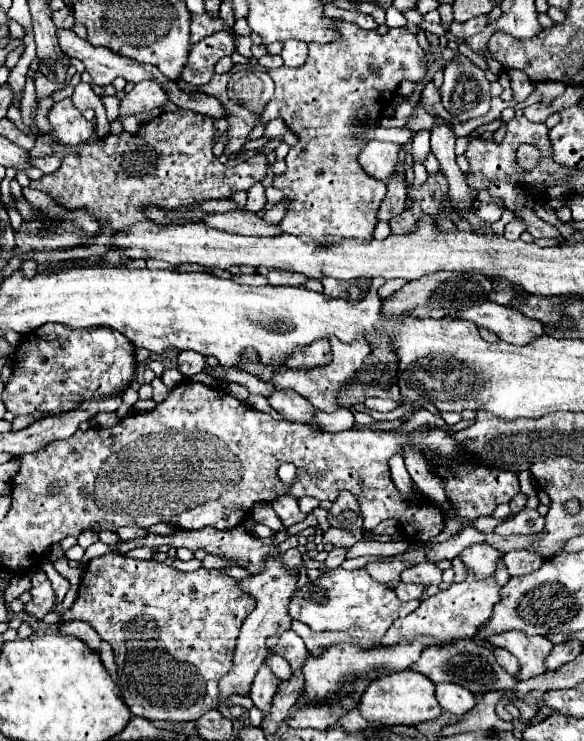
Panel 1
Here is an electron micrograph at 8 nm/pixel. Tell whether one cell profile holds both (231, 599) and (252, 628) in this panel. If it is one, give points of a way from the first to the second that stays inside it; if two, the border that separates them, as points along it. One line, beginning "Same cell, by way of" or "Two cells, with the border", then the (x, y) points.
Two cells, with the border (218, 700), (218, 685), (220, 679), (231, 669), (241, 626), (249, 616), (252, 616), (256, 606), (256, 600), (253, 596), (240, 591), (239, 581)

